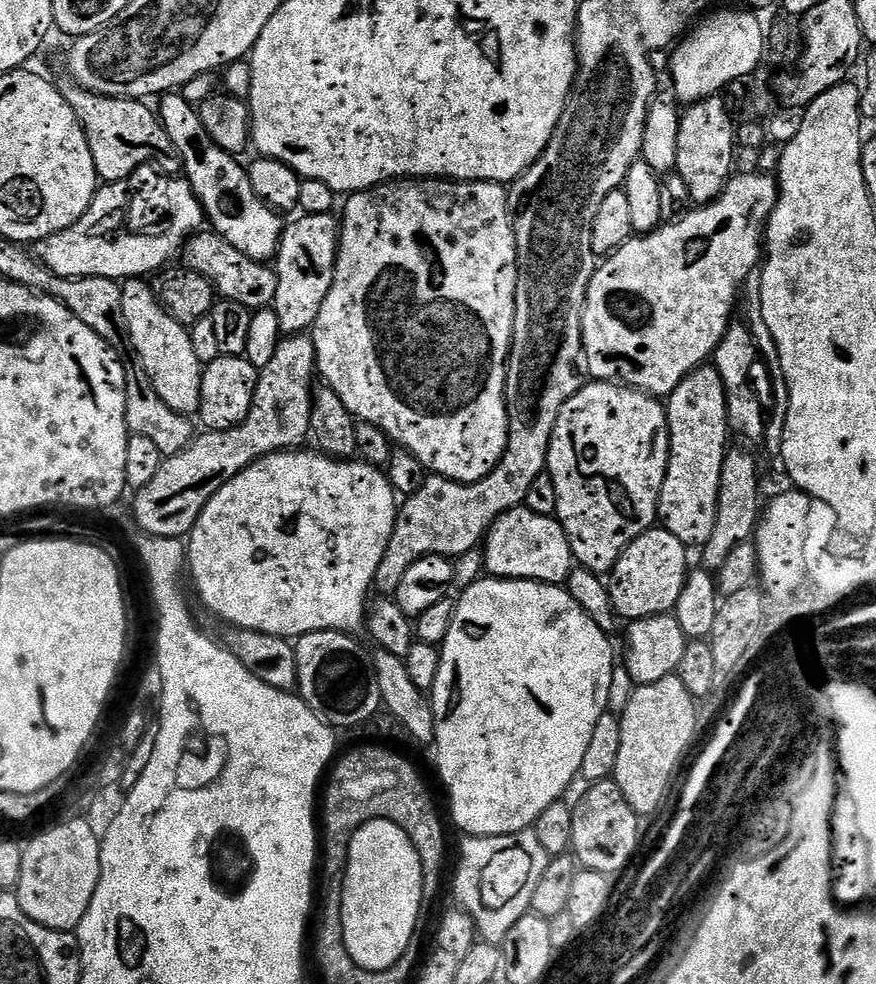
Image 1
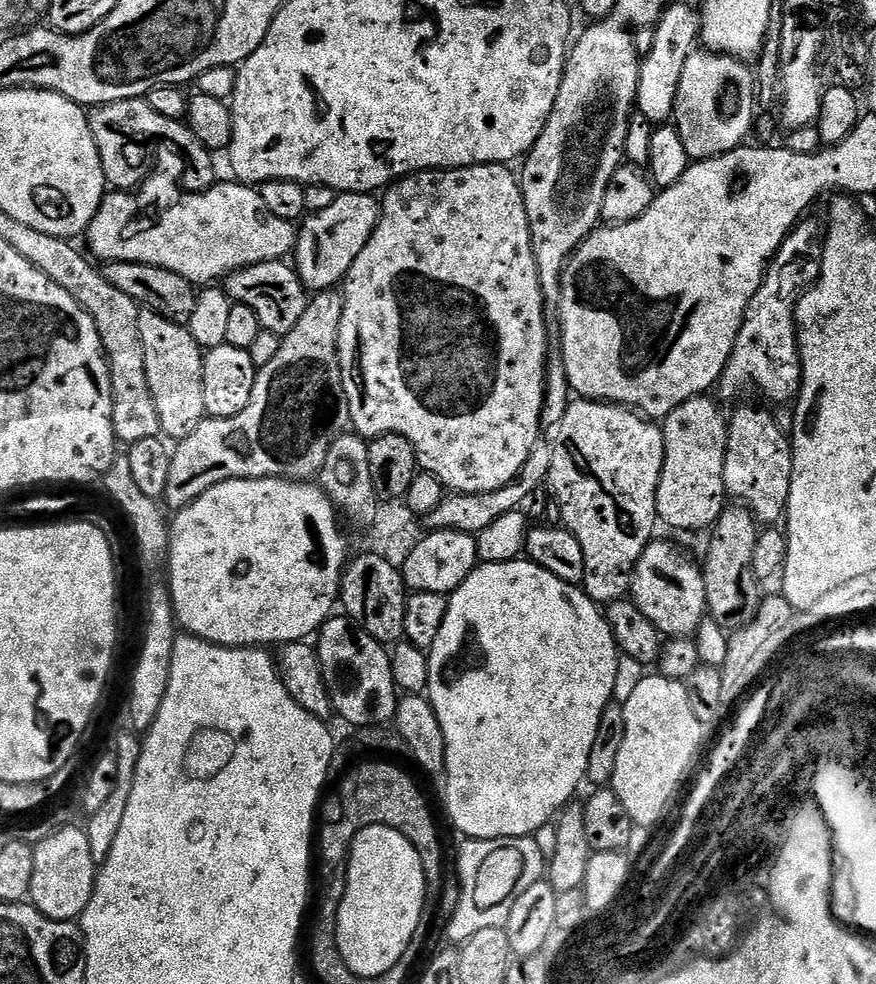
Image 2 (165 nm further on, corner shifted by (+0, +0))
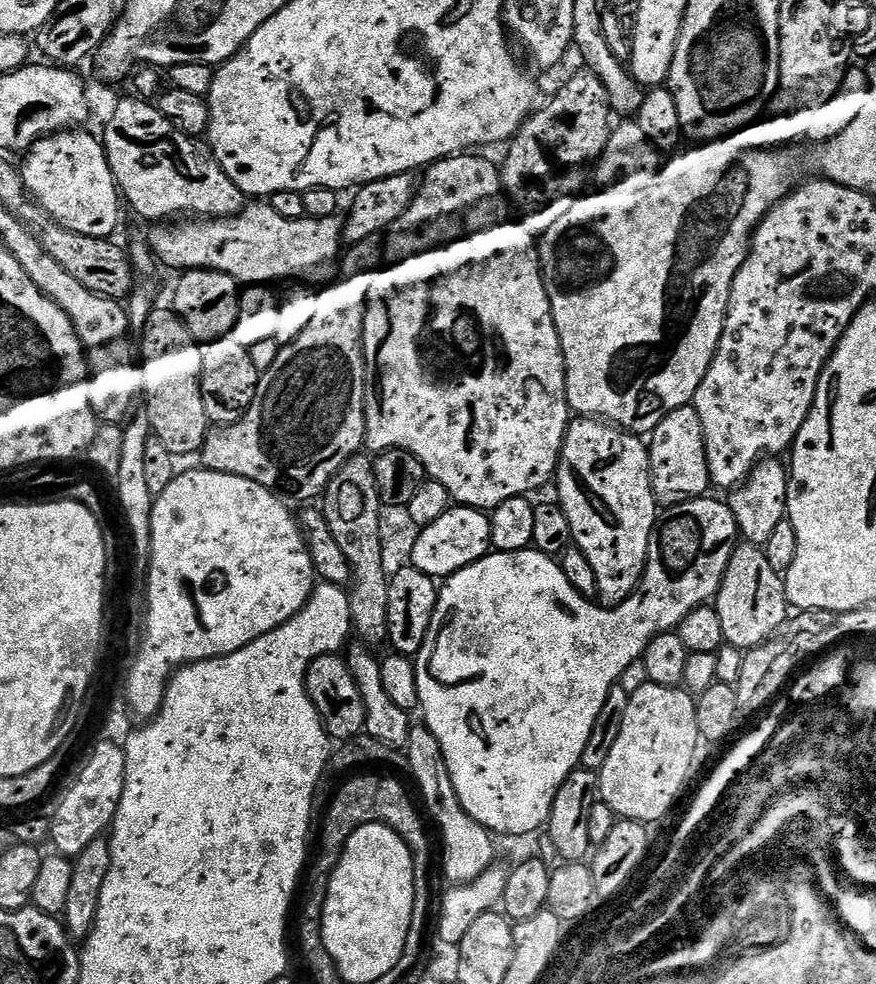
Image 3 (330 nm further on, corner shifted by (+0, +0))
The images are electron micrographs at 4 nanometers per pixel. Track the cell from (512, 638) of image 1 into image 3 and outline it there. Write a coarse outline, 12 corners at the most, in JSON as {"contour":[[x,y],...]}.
{"contour":[[721,500],[664,508],[634,595],[553,557],[447,577],[414,657],[470,818],[540,832],[626,666],[715,601]]}

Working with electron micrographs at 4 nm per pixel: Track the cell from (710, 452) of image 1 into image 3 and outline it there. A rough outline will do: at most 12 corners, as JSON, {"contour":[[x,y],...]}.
{"contour":[[696,408],[650,434],[657,505],[699,500],[712,484]]}

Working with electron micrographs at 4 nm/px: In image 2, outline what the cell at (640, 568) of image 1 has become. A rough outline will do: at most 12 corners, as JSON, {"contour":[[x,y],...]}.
{"contour":[[653,538],[630,598],[660,635],[695,637],[706,582],[676,544]]}

